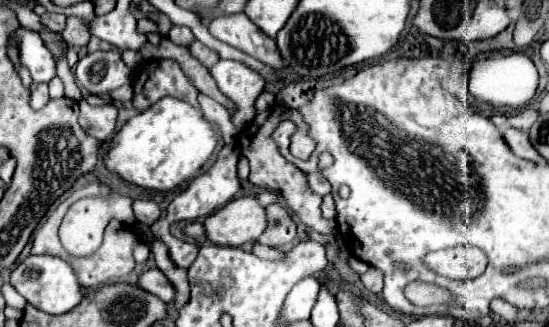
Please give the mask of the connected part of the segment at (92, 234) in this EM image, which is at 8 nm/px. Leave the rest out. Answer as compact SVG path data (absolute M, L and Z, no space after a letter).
M110 194L106 198L86 198L86 200L78 200L76 204L70 206L70 210L66 212L62 224L60 224L60 242L64 246L64 250L72 256L88 256L94 254L100 244L102 244L102 234L106 224L116 218L124 224L134 224L136 218L132 214L132 200L128 196L122 194Z

